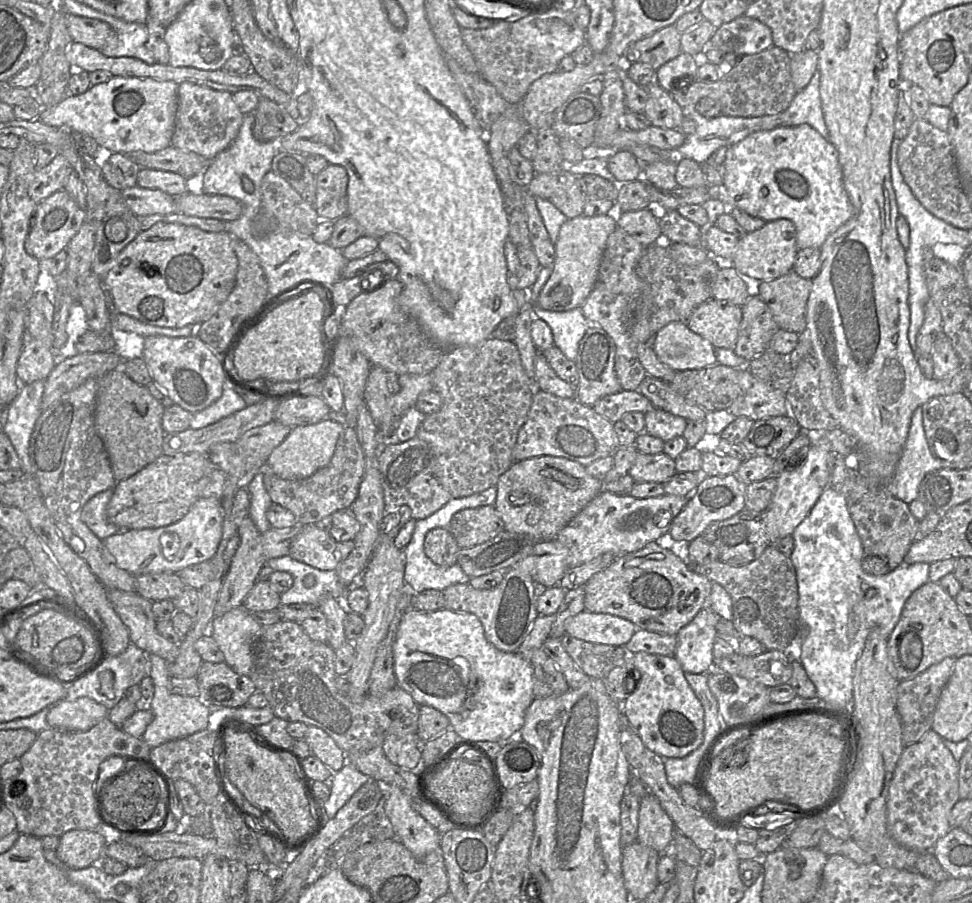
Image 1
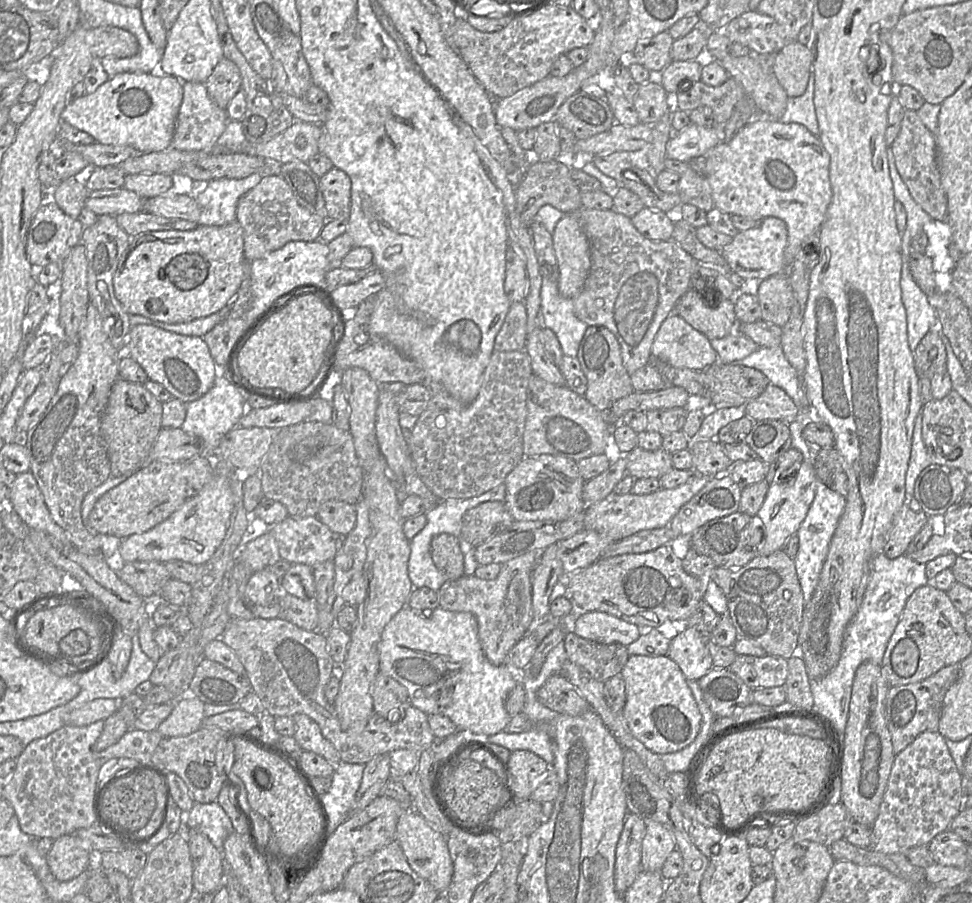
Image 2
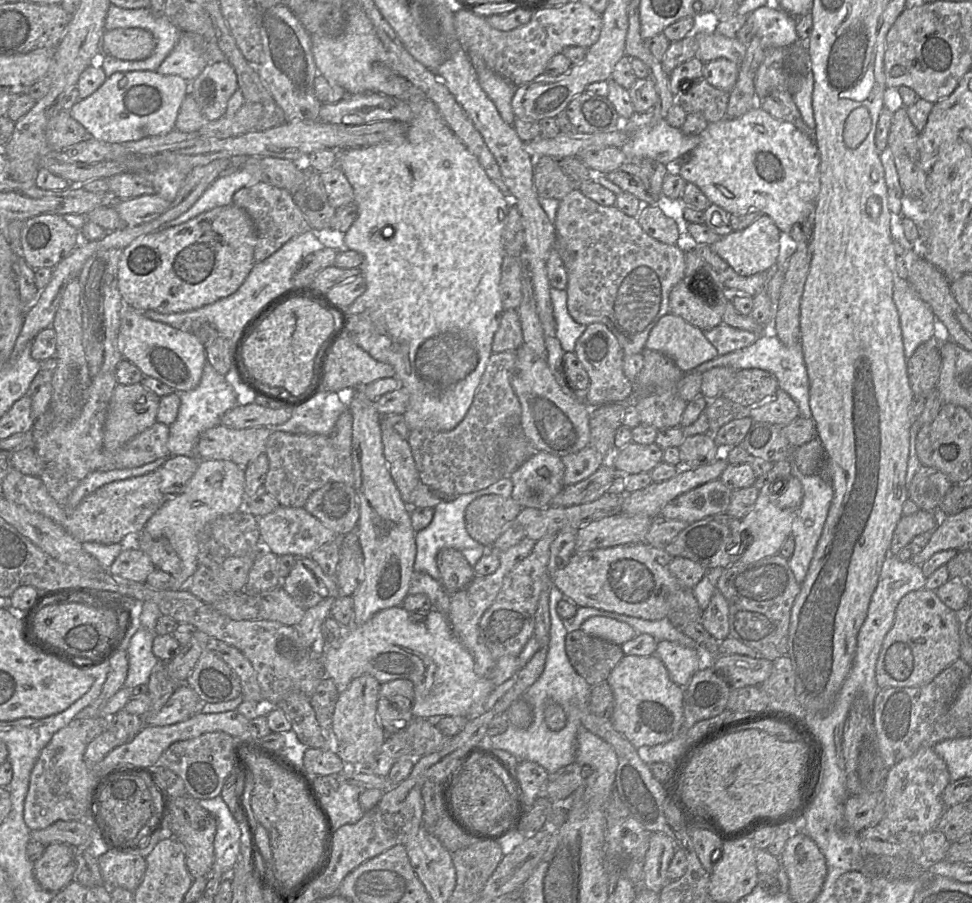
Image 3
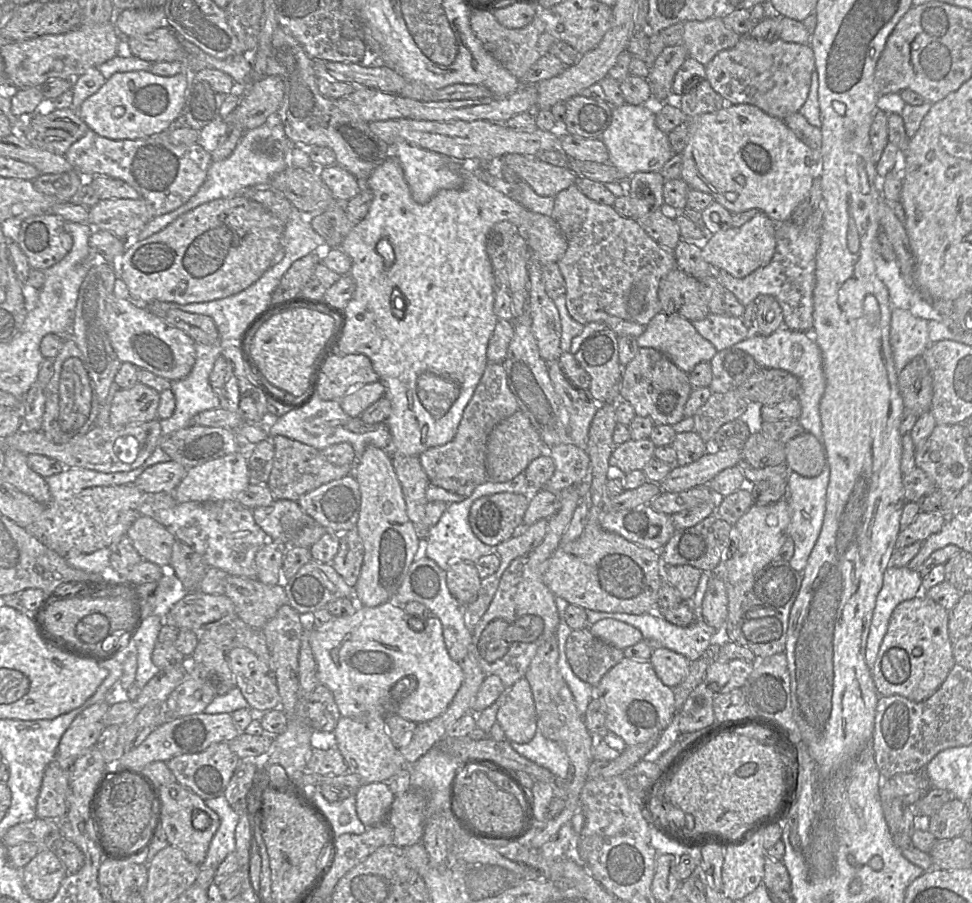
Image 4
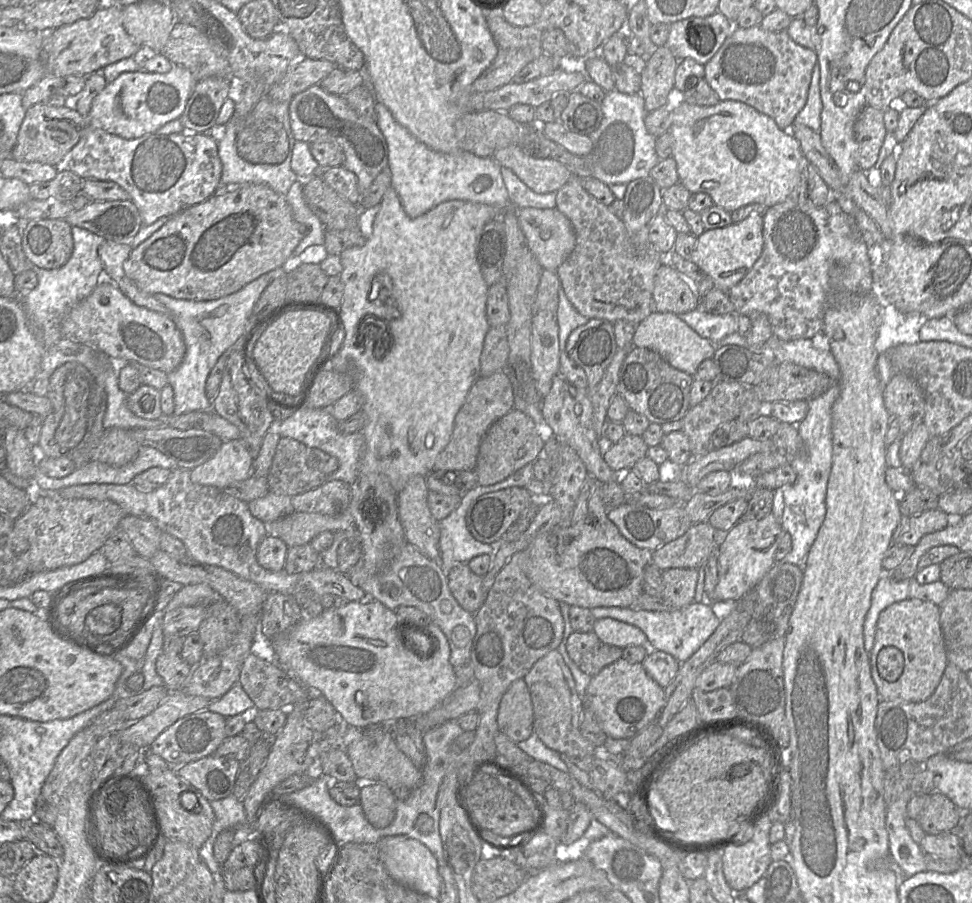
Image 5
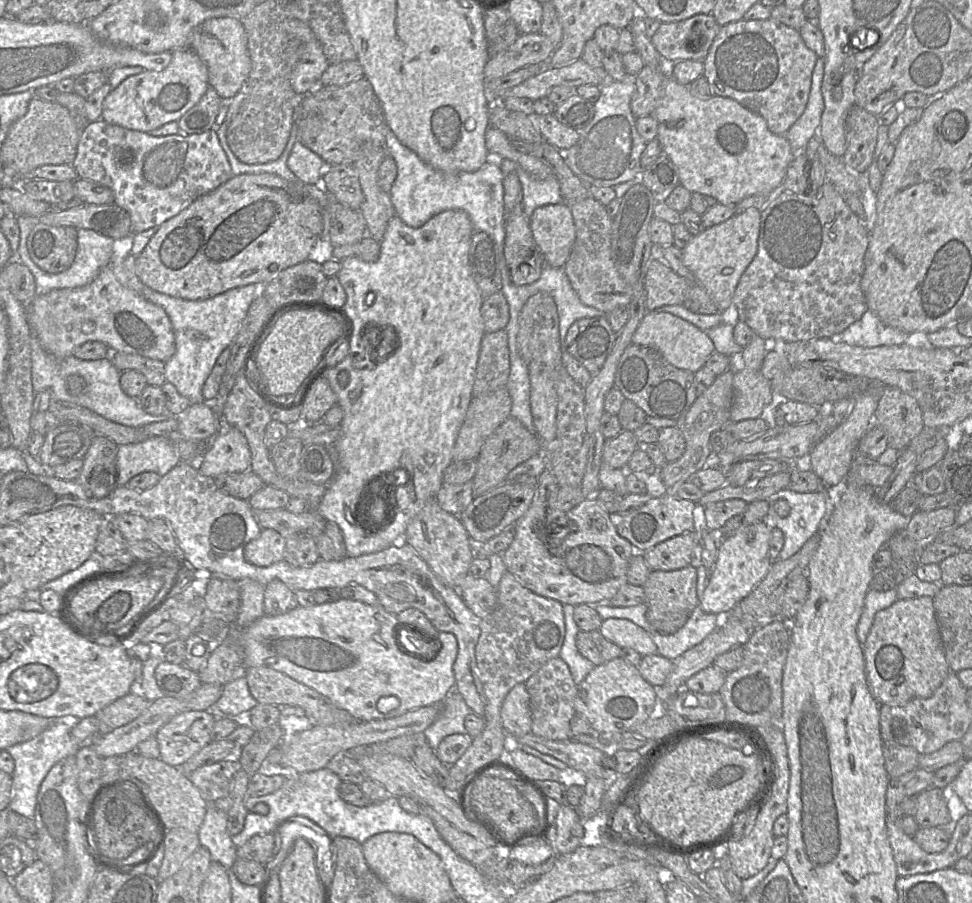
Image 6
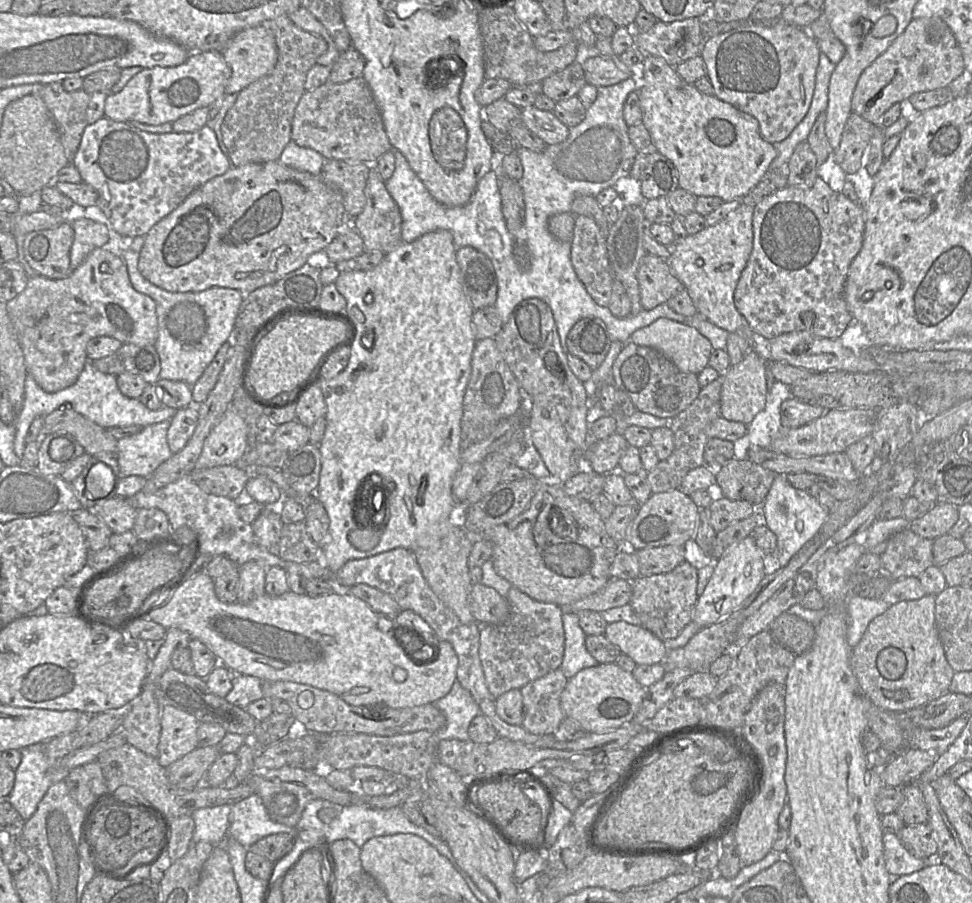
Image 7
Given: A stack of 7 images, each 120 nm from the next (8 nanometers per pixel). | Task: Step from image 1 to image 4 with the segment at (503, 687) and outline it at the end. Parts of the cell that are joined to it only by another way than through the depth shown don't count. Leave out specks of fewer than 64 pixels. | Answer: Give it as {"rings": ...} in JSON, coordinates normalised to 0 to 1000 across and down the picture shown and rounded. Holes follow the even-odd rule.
{"rings":[[[401,664],[386,672],[367,671],[362,680],[344,683],[332,694],[320,698],[319,717],[326,736],[327,755],[340,763],[351,793],[378,796],[380,792],[408,791],[419,797],[433,801],[452,793],[460,785],[477,751],[474,735],[467,732],[461,723],[455,690],[451,683],[442,680],[438,684],[426,687],[436,690],[435,698],[424,697],[415,670]],[[421,750],[427,753],[426,764],[420,764],[417,772],[407,774],[409,763],[413,766],[423,760],[406,757]]]}

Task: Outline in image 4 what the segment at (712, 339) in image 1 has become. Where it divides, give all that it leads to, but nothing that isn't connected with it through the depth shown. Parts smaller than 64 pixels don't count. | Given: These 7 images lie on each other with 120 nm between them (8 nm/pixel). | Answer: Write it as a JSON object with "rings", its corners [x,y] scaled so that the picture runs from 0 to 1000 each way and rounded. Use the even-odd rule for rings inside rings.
{"rings":[[[697,295],[680,309],[677,331],[681,346],[710,357],[722,354],[729,348],[725,318]]]}

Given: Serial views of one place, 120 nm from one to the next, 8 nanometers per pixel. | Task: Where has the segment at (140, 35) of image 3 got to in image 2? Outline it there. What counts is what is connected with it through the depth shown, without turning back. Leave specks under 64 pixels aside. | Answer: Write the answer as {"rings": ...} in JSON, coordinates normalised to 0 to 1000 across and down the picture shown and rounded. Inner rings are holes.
{"rings":[[[105,29],[90,33],[88,48],[97,63],[118,62],[131,64],[141,60],[141,42],[131,33],[117,29]]]}

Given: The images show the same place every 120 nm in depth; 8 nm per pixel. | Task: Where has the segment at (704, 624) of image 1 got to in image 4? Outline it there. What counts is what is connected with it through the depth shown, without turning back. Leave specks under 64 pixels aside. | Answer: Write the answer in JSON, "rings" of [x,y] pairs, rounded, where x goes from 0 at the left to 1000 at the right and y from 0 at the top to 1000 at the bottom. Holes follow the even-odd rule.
{"rings":[[[673,717],[668,732],[677,751],[689,762],[695,761],[708,746],[710,732],[689,719]]]}

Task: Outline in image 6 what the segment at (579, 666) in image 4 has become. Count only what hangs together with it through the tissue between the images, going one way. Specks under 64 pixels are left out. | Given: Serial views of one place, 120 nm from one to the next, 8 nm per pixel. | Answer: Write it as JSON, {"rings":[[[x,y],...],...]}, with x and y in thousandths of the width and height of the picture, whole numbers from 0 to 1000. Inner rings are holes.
{"rings":[[[615,698],[596,699],[593,703],[593,717],[612,738],[638,728],[640,722],[637,715],[626,710]]]}

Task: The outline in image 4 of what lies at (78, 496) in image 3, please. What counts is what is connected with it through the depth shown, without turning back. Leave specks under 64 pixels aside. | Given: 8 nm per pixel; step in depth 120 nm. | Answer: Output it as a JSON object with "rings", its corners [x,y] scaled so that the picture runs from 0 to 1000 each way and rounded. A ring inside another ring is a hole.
{"rings":[[[160,495],[153,507],[142,518],[130,523],[105,524],[87,518],[67,518],[64,523],[45,529],[53,554],[68,554],[87,540],[138,536],[141,528],[154,516],[173,512],[176,507]]]}

